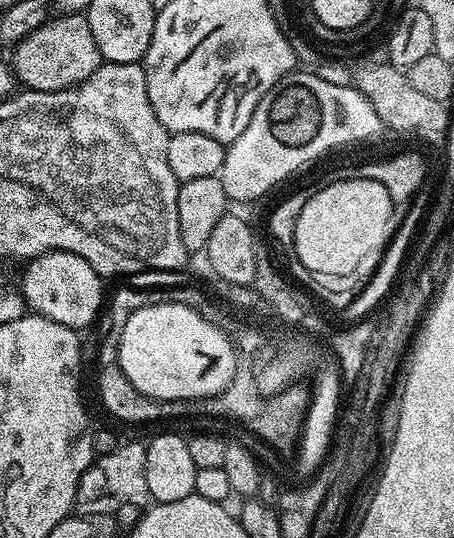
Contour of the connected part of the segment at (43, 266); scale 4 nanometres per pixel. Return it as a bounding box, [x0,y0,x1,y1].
[20,252,104,330]

